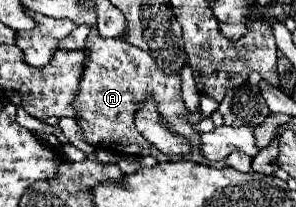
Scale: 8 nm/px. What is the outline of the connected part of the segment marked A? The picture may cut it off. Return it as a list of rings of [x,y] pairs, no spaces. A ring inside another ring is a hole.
[[[92,31],[88,35],[86,47],[90,59],[84,69],[84,79],[80,81],[80,95],[76,99],[76,113],[80,113],[80,129],[84,133],[84,141],[94,147],[106,147],[116,151],[118,155],[152,155],[158,161],[170,161],[168,155],[156,151],[152,143],[148,143],[134,127],[134,111],[144,101],[148,91],[154,91],[156,101],[160,103],[160,113],[168,119],[168,125],[188,137],[190,143],[200,143],[200,131],[188,121],[188,109],[182,99],[180,75],[164,73],[156,67],[156,61],[130,43],[116,45],[116,41],[104,41]]]

